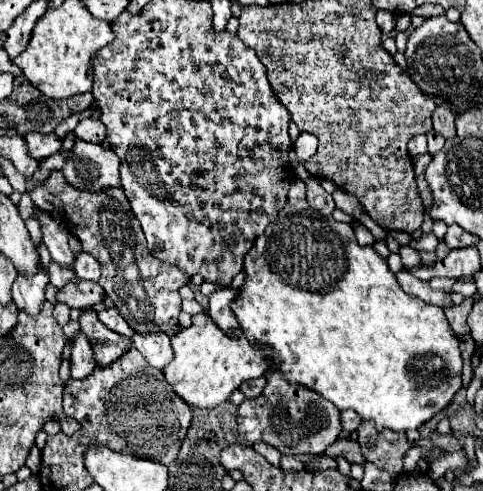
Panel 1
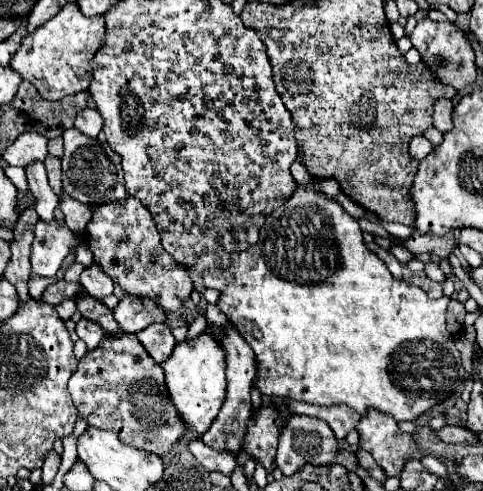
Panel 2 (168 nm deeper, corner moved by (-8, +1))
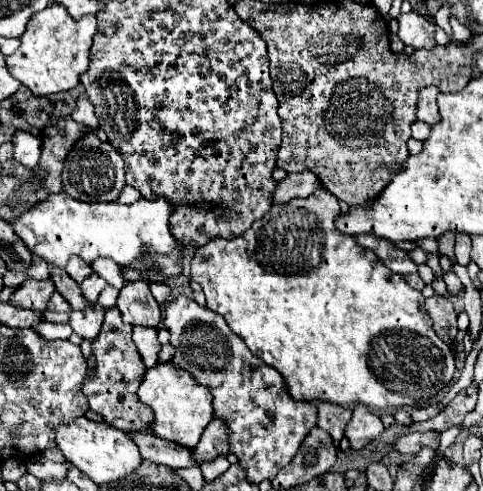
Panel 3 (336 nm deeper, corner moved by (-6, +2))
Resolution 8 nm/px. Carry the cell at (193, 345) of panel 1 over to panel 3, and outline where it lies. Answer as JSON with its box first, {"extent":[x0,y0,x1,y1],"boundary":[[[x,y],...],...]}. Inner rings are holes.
{"extent":[138,361,214,449],"boundary":[[[172,361],[158,363],[146,371],[146,377],[138,389],[138,397],[154,411],[154,423],[150,427],[154,435],[186,445],[190,449],[198,445],[204,427],[214,417],[210,389],[206,385],[200,385],[188,371],[176,367]]]}

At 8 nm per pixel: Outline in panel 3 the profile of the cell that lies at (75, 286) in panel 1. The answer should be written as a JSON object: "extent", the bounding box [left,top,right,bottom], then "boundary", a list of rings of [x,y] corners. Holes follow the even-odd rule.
{"extent":[10,281,56,311],"boundary":[[[26,281],[22,287],[12,295],[10,301],[18,301],[18,305],[34,311],[44,311],[50,295],[56,291],[52,281]]]}

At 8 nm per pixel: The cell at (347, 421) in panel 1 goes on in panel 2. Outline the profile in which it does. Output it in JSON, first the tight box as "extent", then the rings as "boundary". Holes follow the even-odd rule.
{"extent":[286,400,362,440],"boundary":[[[286,400],[286,402],[290,406],[290,412],[294,412],[294,414],[322,418],[326,424],[330,424],[330,428],[338,440],[342,440],[350,430],[354,430],[358,420],[362,418],[358,412],[348,410],[348,406],[316,406],[316,404],[294,402],[294,400]]]}

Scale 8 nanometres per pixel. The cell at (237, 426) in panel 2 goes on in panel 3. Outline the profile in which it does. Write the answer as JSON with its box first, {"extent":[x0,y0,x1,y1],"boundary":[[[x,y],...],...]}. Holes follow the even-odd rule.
{"extent":[194,417,230,463],"boundary":[[[214,417],[208,423],[208,427],[204,429],[202,439],[196,445],[196,449],[194,449],[194,455],[196,455],[198,463],[208,461],[208,459],[212,461],[218,455],[228,455],[230,453],[230,449],[228,449],[228,435],[230,435],[228,425],[222,419]]]}

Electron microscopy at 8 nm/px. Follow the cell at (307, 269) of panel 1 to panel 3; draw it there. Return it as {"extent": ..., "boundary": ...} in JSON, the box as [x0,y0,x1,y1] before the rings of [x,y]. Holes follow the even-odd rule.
{"extent":[192,187,454,411],"boundary":[[[324,187],[306,199],[272,205],[270,213],[254,221],[244,235],[196,247],[192,279],[200,283],[208,309],[222,315],[248,349],[284,377],[288,395],[294,399],[362,403],[372,411],[402,409],[432,399],[454,379],[452,347],[436,335],[420,303],[424,295],[390,271],[370,249],[358,245],[352,235],[340,233],[334,225],[336,217],[340,217],[338,199]]]}

